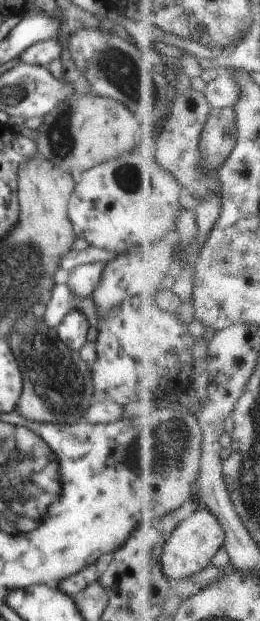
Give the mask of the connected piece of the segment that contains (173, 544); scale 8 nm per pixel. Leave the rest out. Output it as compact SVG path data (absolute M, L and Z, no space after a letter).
M203 506L178 526L169 526L168 545L163 558L163 569L166 576L175 583L198 576L208 567L219 552L226 546L226 529L218 515Z

